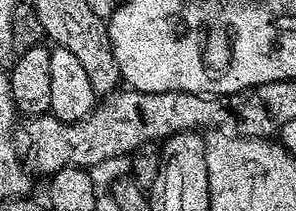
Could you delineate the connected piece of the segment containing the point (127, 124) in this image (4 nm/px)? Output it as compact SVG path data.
M119 88L114 91L113 94L107 94L95 105L94 109L91 110L89 116L86 118L81 118L78 122L62 122L59 118L53 116L34 116L29 119L30 122L30 162L28 158L28 166L35 175L43 174L43 176L49 176L54 174L60 168L65 166L81 166L83 168L95 168L101 162L106 162L109 158L118 158L123 154L123 156L129 156L134 153L136 148L140 148L144 144L149 142L161 143L163 140L168 139L173 134L179 134L185 130L193 130L195 132L201 131L203 128L201 126L210 125L210 128L221 128L226 132L233 132L247 140L251 138L269 138L273 139L275 135L279 133L280 127L276 125L275 122L270 120L270 114L268 114L268 104L260 100L258 93L254 91L253 88L248 90L241 90L235 94L223 94L221 96L207 96L205 94L189 94L188 92L180 92L179 90L169 90L168 92L140 92L139 90L132 90L129 88Z

